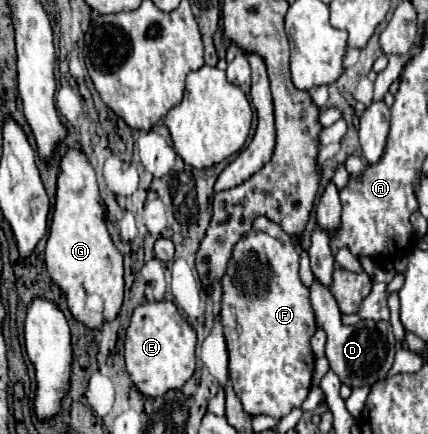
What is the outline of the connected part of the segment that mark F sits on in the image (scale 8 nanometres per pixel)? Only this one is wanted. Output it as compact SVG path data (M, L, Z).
M258 216L252 230L240 238L232 250L232 258L222 276L222 326L230 354L230 382L242 402L246 414L268 414L272 418L286 416L292 408L300 408L310 392L314 356L310 338L316 332L314 312L310 308L308 288L298 274L298 252L292 238L266 216Z

